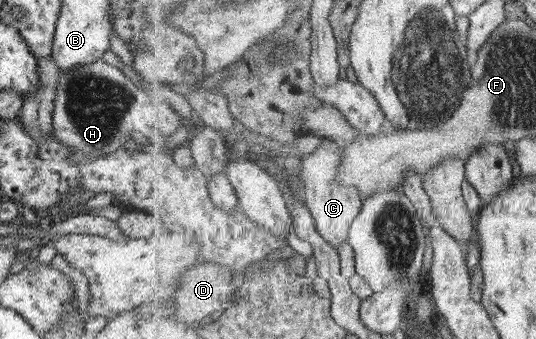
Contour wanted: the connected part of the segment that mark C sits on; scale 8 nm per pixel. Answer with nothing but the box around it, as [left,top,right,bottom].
[302,140,363,248]

